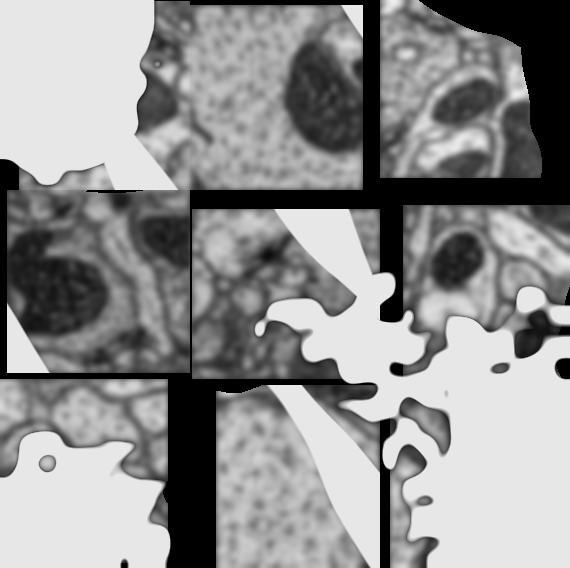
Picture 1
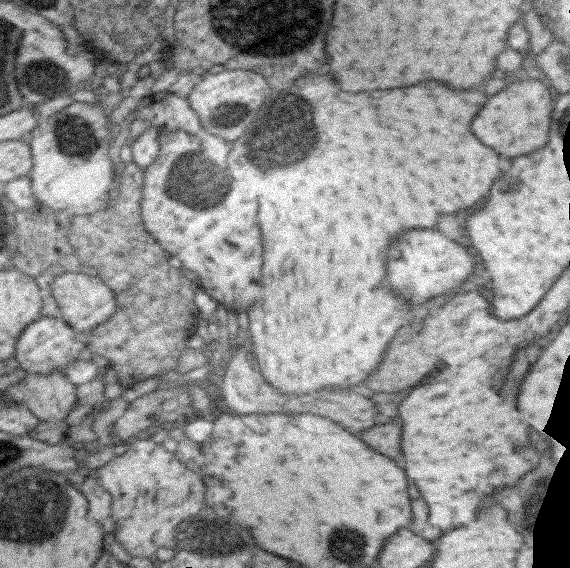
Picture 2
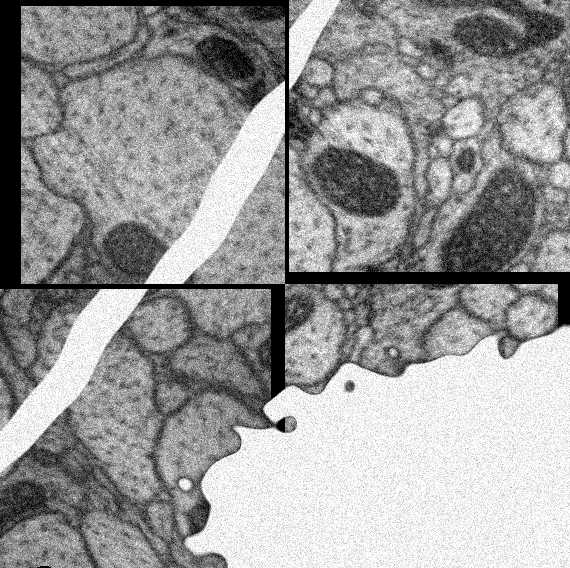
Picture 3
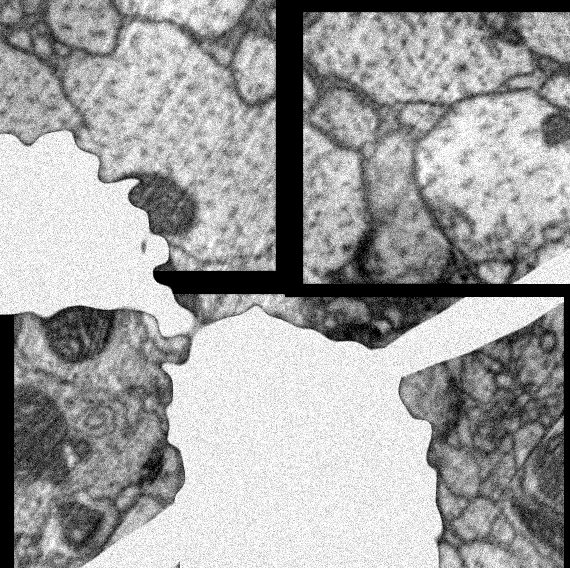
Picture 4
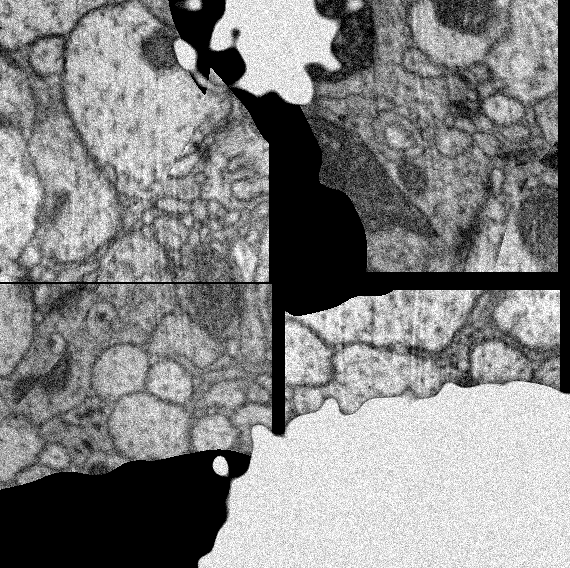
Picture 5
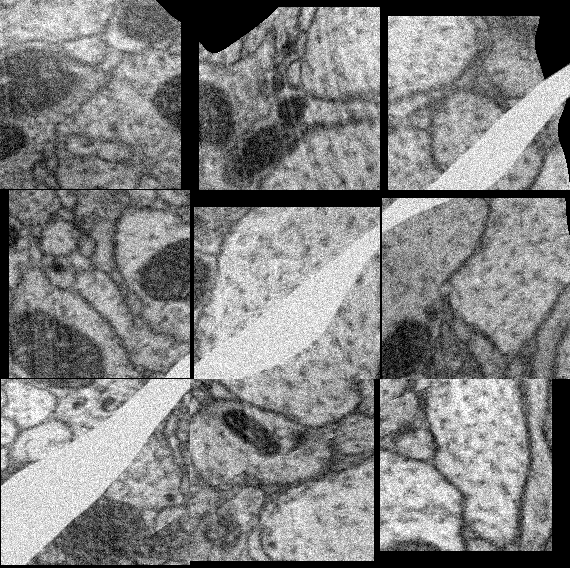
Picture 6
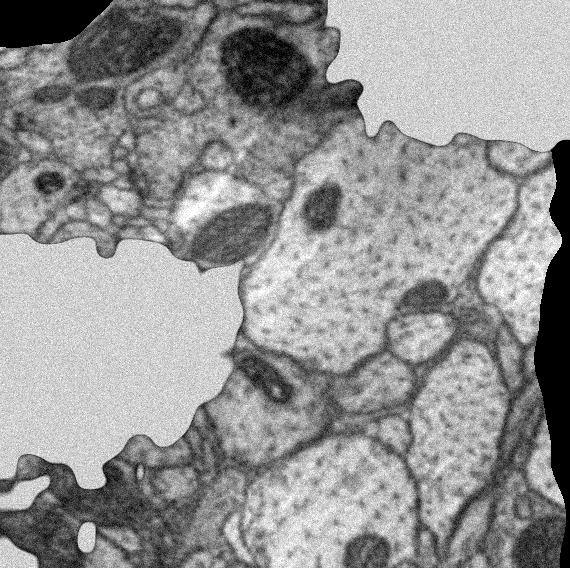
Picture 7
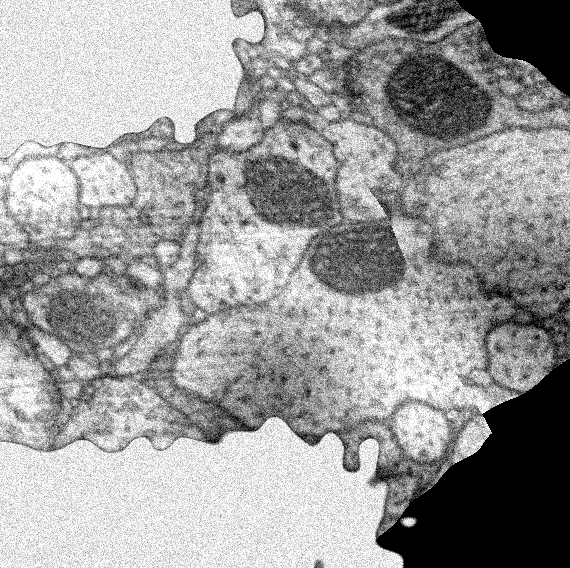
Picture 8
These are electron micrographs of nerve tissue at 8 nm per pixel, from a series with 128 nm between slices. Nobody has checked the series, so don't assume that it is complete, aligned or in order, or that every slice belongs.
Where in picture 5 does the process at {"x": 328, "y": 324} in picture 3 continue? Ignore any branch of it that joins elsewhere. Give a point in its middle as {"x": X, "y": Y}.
{"x": 81, "y": 211}

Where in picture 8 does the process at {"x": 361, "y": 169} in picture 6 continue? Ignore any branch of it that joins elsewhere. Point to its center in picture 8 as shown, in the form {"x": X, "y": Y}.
{"x": 373, "y": 319}

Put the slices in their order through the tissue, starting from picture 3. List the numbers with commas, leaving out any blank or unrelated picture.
3, 6, 7, 5, 4, 2, 1, 8

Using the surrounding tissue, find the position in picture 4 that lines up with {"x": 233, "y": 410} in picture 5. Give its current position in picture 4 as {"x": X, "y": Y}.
{"x": 459, "y": 548}

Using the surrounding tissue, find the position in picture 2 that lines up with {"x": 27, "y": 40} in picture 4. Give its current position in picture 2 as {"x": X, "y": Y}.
{"x": 507, "y": 46}

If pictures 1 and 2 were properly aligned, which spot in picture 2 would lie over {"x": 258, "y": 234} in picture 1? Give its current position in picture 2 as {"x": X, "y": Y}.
{"x": 214, "y": 268}

